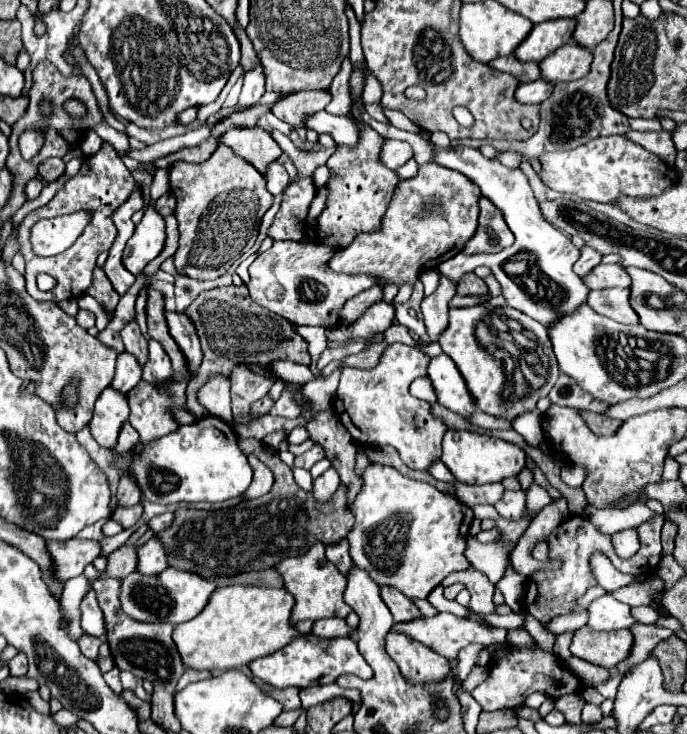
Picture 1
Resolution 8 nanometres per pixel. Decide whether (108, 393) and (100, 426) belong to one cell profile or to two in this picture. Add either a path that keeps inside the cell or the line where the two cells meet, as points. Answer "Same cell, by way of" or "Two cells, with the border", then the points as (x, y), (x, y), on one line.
Same cell, by way of (113, 410)

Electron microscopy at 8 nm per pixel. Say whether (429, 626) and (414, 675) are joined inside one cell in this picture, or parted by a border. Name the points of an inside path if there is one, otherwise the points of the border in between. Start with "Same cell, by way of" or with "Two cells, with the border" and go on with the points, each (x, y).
Two cells, with the border (399, 631), (409, 635), (409, 638), (416, 639), (421, 644), (424, 643), (425, 646), (430, 647), (437, 654), (443, 655), (448, 659)

